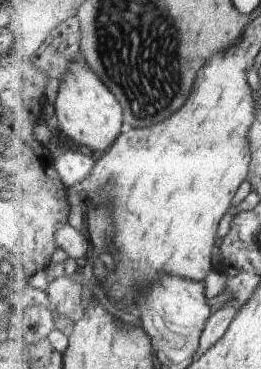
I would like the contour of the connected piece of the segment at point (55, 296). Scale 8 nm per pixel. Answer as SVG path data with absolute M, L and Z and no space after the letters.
M59 275L50 286L43 290L49 295L50 307L54 309L54 317L57 312L76 321L82 314L82 301L80 300L84 295L84 289L70 275Z

